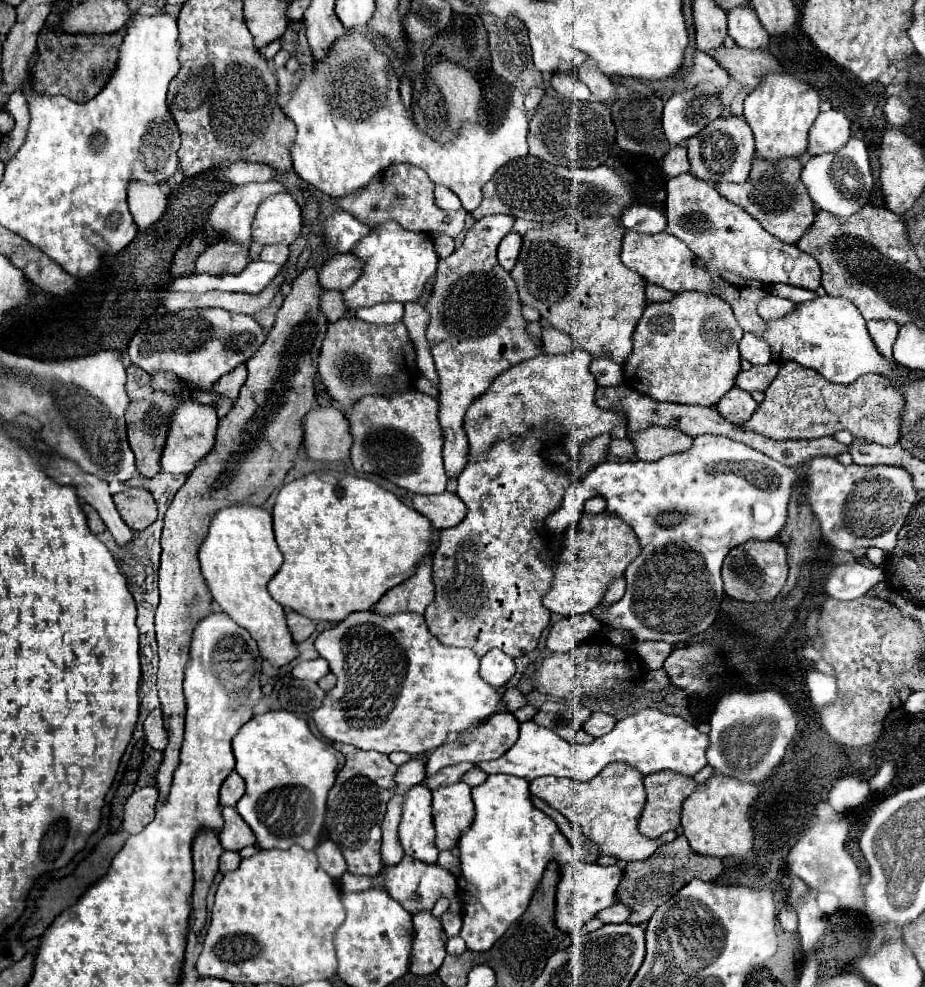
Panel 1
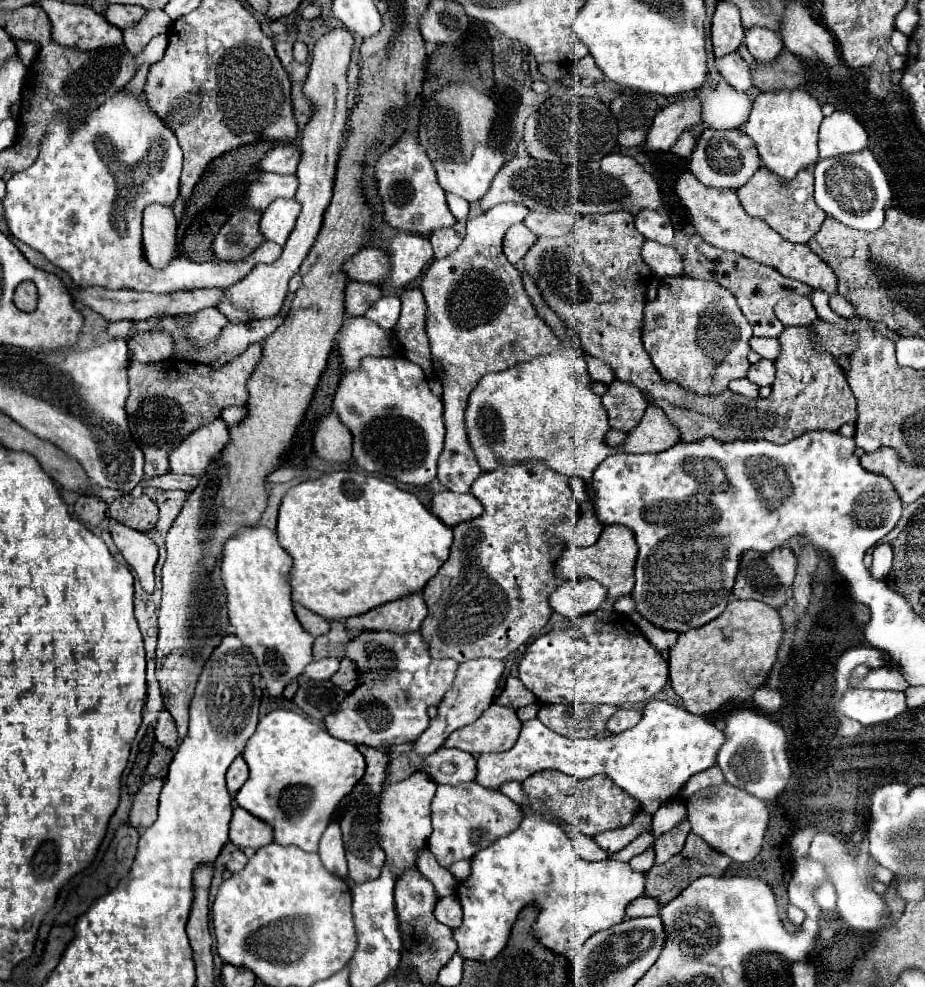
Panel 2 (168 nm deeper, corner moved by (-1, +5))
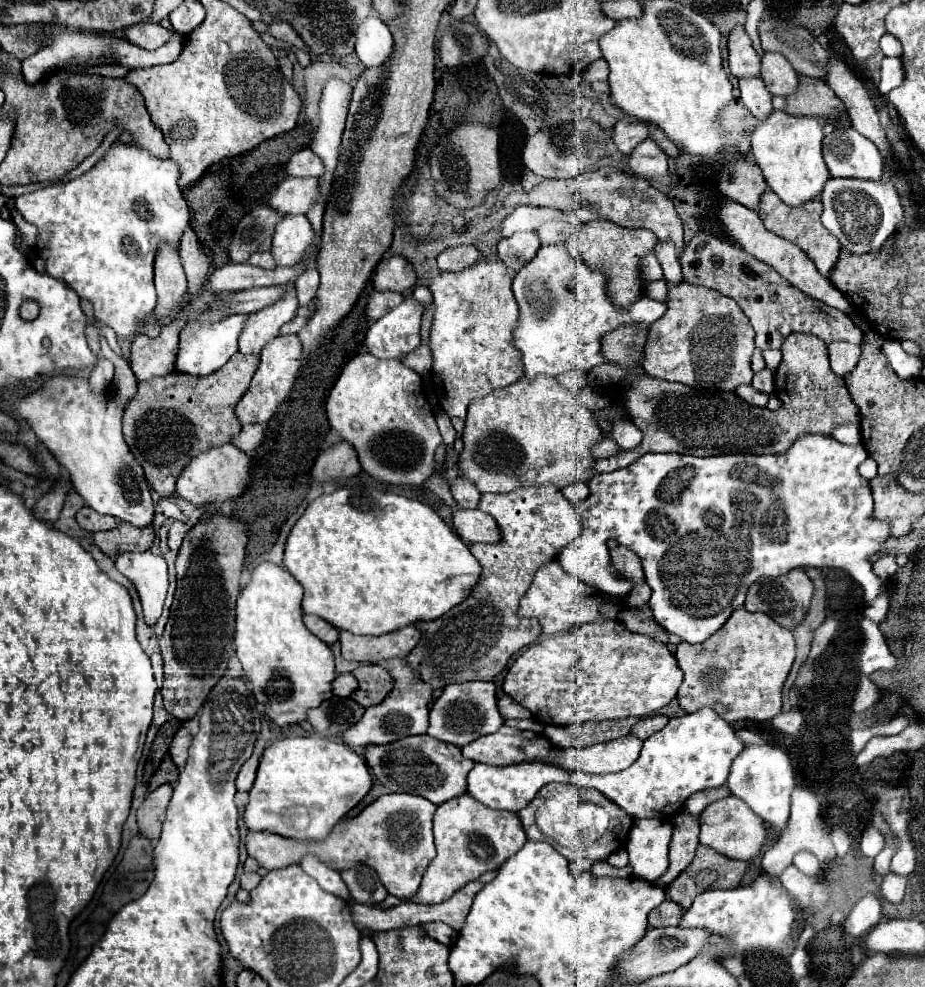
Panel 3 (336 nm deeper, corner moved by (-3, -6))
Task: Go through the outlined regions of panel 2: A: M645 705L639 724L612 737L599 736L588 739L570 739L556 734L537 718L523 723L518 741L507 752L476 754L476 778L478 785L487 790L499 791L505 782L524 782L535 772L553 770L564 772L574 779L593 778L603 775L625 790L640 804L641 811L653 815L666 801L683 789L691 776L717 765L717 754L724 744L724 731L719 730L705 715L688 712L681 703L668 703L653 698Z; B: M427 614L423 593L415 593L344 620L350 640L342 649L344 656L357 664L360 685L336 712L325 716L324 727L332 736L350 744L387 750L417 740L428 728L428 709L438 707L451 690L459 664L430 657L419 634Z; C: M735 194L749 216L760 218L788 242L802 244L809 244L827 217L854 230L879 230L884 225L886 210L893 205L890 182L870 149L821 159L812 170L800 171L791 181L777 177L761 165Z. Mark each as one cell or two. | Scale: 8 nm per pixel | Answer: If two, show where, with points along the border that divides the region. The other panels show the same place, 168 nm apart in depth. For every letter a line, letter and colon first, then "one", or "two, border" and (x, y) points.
A: one
B: two, border (418, 631), (395, 633), (387, 630), (365, 630), (350, 640)
C: two, border (812, 170), (812, 184), (814, 187), (812, 196), (826, 217)

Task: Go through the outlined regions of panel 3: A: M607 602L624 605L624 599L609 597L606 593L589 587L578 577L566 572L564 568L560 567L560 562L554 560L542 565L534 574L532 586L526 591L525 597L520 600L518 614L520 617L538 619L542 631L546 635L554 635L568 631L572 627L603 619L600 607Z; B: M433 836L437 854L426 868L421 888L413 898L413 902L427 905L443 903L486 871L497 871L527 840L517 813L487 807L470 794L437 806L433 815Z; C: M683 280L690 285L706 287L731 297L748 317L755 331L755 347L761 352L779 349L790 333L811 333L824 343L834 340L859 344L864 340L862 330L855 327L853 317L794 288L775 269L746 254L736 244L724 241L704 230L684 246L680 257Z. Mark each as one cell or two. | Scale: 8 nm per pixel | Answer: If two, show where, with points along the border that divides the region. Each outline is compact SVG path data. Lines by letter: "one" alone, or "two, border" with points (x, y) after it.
A: one
B: one
C: one

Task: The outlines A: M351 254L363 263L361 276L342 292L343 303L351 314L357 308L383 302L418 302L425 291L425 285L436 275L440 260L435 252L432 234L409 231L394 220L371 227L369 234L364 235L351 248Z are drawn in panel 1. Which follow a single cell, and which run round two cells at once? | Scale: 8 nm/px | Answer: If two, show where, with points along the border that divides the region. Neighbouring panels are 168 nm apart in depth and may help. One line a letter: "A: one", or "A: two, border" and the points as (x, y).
A: one

